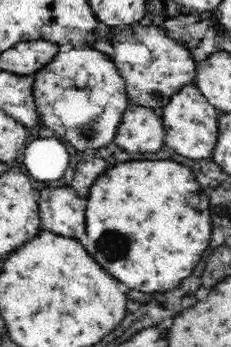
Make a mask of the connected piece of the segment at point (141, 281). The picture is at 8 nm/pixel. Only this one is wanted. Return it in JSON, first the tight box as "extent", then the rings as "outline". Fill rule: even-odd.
{"extent":[80,161,210,293],"outline":[[[126,161],[114,165],[94,181],[86,207],[86,237],[80,239],[80,243],[112,277],[136,291],[152,293],[178,287],[182,279],[192,275],[210,241],[208,199],[192,171],[176,161]],[[190,193],[202,199],[198,207],[190,205]]]}

